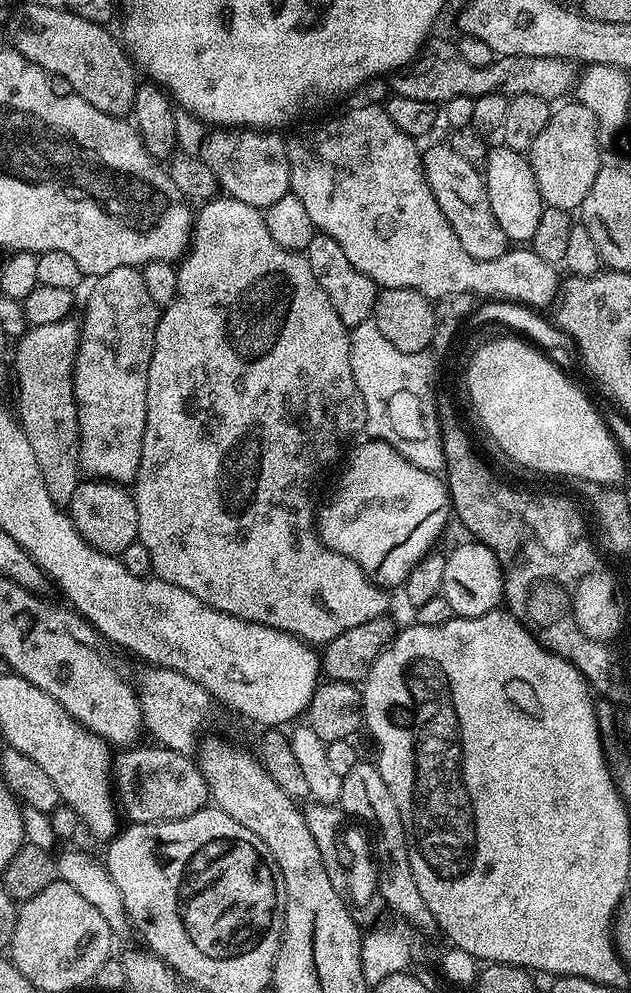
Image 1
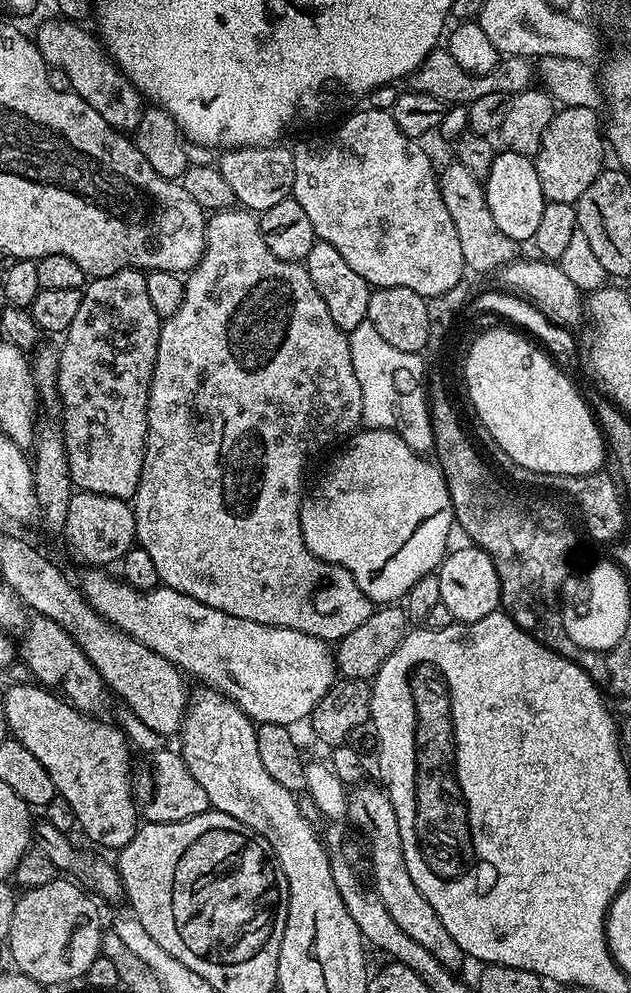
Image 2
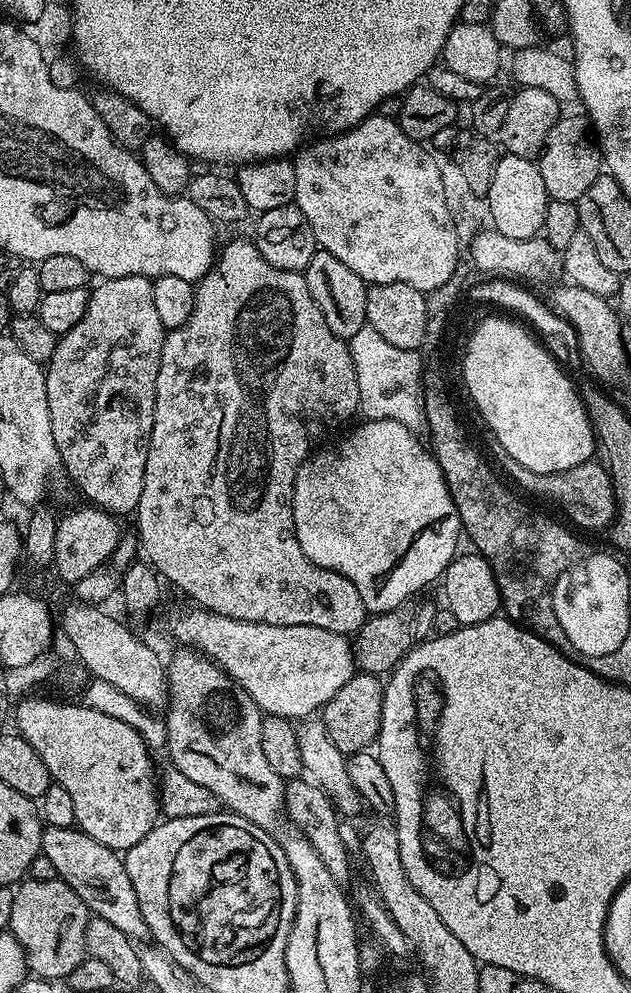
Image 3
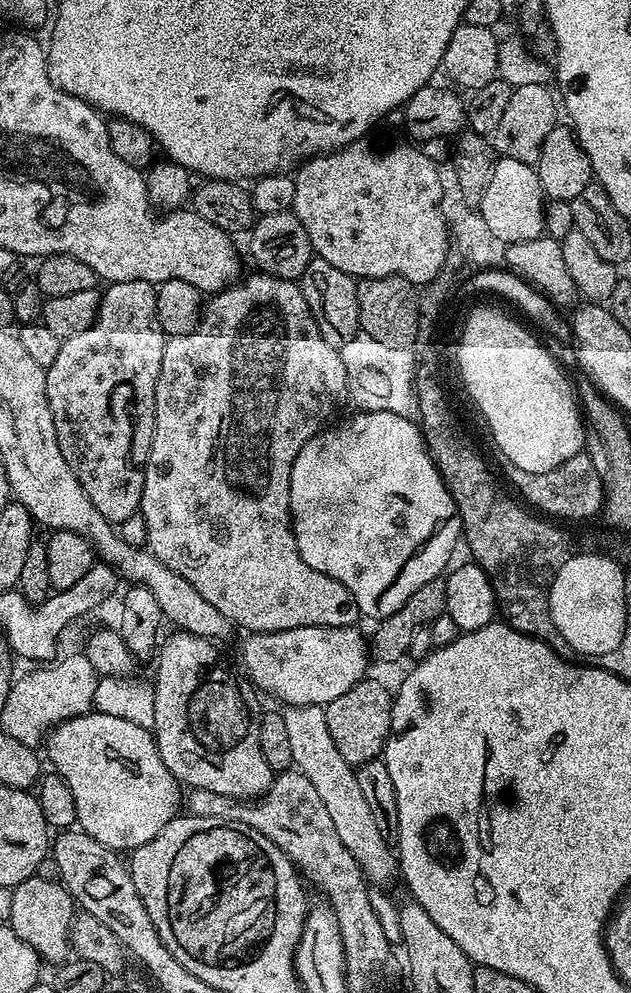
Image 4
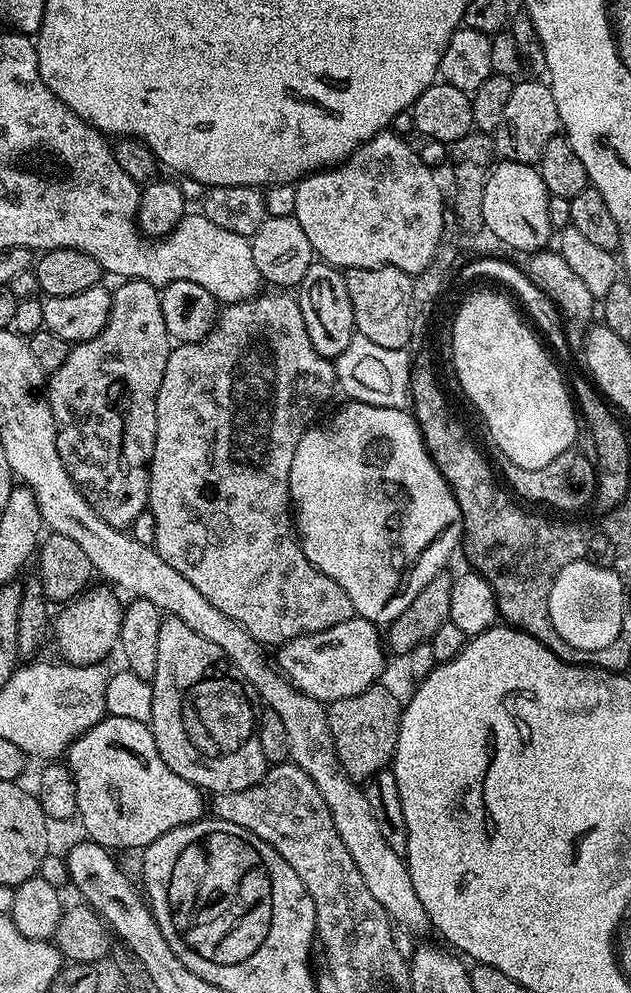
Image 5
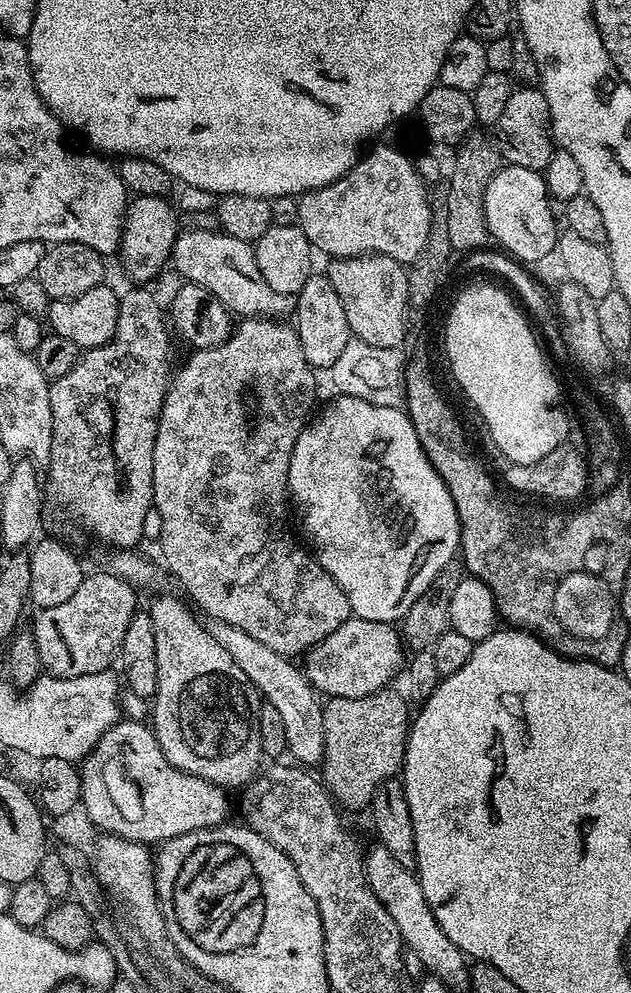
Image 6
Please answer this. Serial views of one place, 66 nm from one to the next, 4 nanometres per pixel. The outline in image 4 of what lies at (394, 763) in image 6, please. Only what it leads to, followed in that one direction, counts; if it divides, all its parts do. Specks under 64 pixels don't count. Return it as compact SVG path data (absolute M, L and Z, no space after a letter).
M365 678L346 690L346 694L334 698L334 702L323 705L330 738L334 738L334 746L338 746L348 764L359 766L383 753L388 731L392 729L392 697L393 693L381 687L380 683Z

